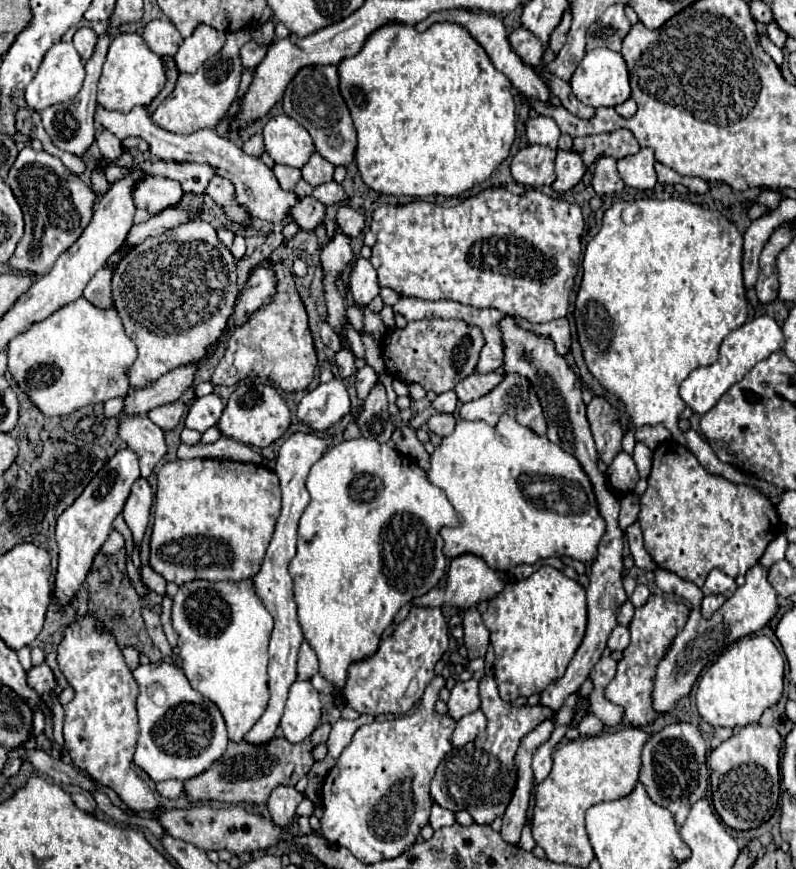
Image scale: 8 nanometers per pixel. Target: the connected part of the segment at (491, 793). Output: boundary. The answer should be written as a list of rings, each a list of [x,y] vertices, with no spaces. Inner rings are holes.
[[[485,675],[479,681],[481,711],[487,717],[487,729],[473,743],[453,749],[437,767],[437,773],[431,781],[431,797],[435,803],[449,811],[465,809],[477,823],[491,823],[495,817],[501,817],[513,797],[517,787],[517,765],[515,755],[521,745],[521,739],[533,731],[539,723],[553,719],[553,711],[545,705],[525,705],[521,709],[511,707],[501,697],[495,679]]]

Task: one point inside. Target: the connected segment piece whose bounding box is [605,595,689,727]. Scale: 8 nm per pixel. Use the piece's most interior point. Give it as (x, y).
(655, 625)

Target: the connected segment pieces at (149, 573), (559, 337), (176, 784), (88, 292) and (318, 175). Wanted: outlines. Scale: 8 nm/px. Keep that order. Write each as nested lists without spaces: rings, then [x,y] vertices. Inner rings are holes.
[[[143,563],[141,565],[141,569],[139,569],[139,573],[141,573],[141,579],[143,579],[143,583],[151,589],[151,591],[155,591],[155,593],[159,593],[161,597],[163,595],[167,595],[167,591],[165,591],[165,579],[161,577],[161,575],[157,575],[147,563]]]
[[[513,317],[513,319],[517,319],[517,325],[525,327],[525,331],[533,331],[535,335],[553,339],[555,351],[561,357],[565,357],[567,353],[571,353],[571,327],[569,327],[569,319],[567,317],[553,319],[549,323],[531,323],[531,321],[519,319],[519,317]]]
[[[161,781],[157,783],[157,793],[167,799],[177,799],[185,793],[185,783],[183,781]]]
[[[101,267],[83,291],[83,297],[97,307],[111,307],[111,269]]]
[[[313,153],[313,155],[309,157],[309,161],[307,161],[307,165],[305,165],[301,171],[303,171],[303,179],[305,179],[311,187],[317,187],[317,185],[327,183],[327,181],[333,179],[333,169],[335,169],[335,167],[333,167],[327,159],[323,159],[321,155]]]

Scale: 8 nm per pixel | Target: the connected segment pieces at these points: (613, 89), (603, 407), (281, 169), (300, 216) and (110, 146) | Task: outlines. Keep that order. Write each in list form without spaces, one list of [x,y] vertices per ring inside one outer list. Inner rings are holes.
[[[593,49],[589,51],[583,61],[579,63],[579,67],[575,69],[573,77],[571,77],[571,89],[575,93],[575,97],[589,105],[589,107],[617,107],[621,103],[625,103],[631,97],[631,87],[629,87],[629,71],[627,71],[627,63],[623,59],[621,53],[617,51],[609,51],[609,49]]]
[[[595,395],[587,405],[587,419],[591,423],[591,433],[605,465],[611,465],[617,453],[621,453],[621,441],[625,427],[621,423],[621,413],[605,397]]]
[[[275,164],[272,170],[279,185],[281,185],[285,191],[293,191],[295,185],[297,185],[297,181],[301,179],[301,171],[299,171],[299,169],[293,169],[293,167]]]
[[[299,197],[297,207],[289,211],[289,217],[301,227],[301,229],[315,229],[325,215],[325,205],[315,201],[313,197]]]
[[[101,131],[95,141],[97,141],[99,149],[101,149],[101,155],[103,155],[107,161],[115,161],[115,159],[123,153],[121,141],[119,141],[113,133],[109,133],[109,131]]]

